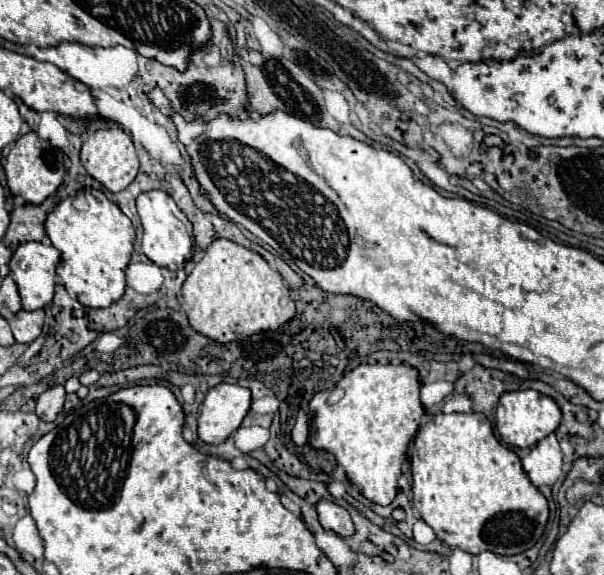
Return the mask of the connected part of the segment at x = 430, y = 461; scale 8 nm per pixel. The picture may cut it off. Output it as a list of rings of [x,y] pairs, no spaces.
[[[437,414],[431,422],[423,424],[413,444],[411,458],[413,472],[413,504],[435,532],[435,536],[449,548],[461,548],[469,554],[483,550],[513,556],[531,548],[543,534],[549,518],[545,496],[529,482],[521,460],[513,450],[507,450],[493,436],[491,422],[483,414]]]

